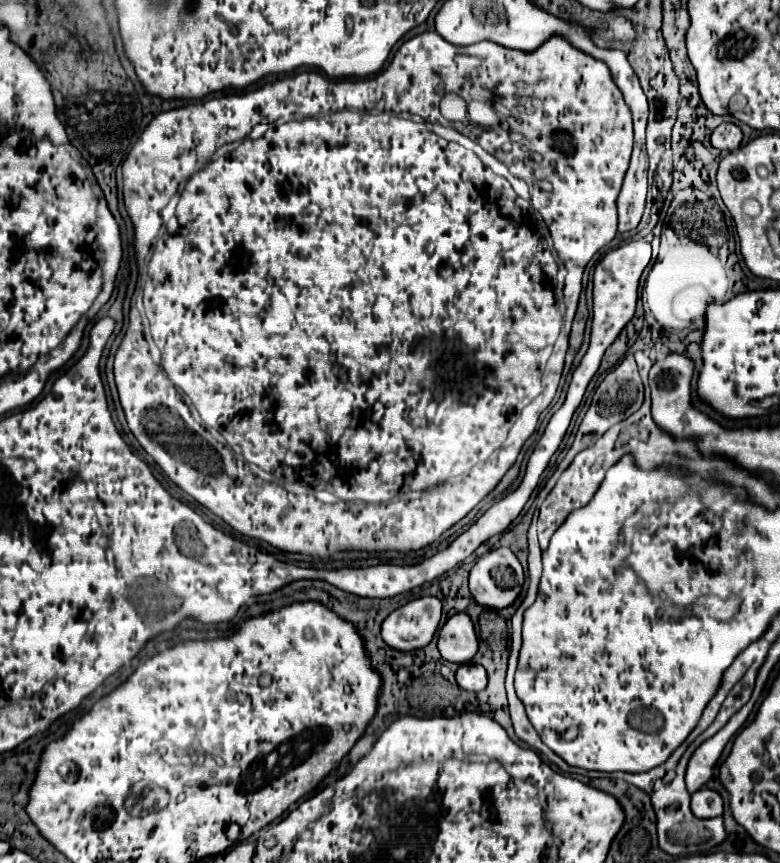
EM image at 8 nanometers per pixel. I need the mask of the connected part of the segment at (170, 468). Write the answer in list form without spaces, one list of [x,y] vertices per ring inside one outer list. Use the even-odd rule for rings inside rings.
[[[426,31],[426,33],[420,33],[420,35],[416,35],[416,37],[412,37],[412,39],[410,39],[410,41],[406,41],[406,43],[404,43],[404,45],[402,45],[402,47],[400,47],[400,49],[398,49],[398,51],[396,51],[396,55],[394,55],[394,59],[392,59],[392,61],[390,61],[390,65],[388,65],[388,67],[386,67],[386,69],[384,69],[384,71],[382,71],[382,73],[378,73],[378,75],[374,75],[374,76],[370,76],[370,77],[366,77],[366,78],[363,78],[363,79],[355,79],[355,80],[353,80],[353,79],[349,79],[349,78],[347,78],[347,79],[346,79],[346,78],[344,78],[344,79],[340,79],[340,80],[339,80],[339,81],[338,81],[338,80],[334,80],[334,79],[331,79],[331,80],[330,80],[330,79],[329,79],[329,78],[328,78],[328,77],[326,77],[326,76],[325,76],[325,75],[323,75],[323,74],[322,74],[322,73],[321,73],[321,72],[319,72],[319,71],[316,71],[316,70],[314,70],[314,71],[302,71],[302,73],[298,73],[298,75],[290,75],[290,77],[282,77],[282,79],[276,79],[276,81],[272,81],[272,83],[266,83],[266,85],[262,85],[262,87],[258,87],[258,89],[252,89],[252,91],[244,91],[244,93],[232,93],[232,95],[226,95],[226,97],[220,97],[220,99],[210,99],[210,101],[206,101],[206,103],[198,103],[198,105],[186,105],[186,107],[180,107],[180,109],[172,109],[172,111],[166,111],[166,113],[160,113],[160,115],[158,115],[158,117],[156,117],[156,119],[152,119],[152,123],[150,123],[150,125],[148,125],[148,127],[146,127],[146,129],[144,129],[144,133],[142,133],[142,135],[140,135],[140,139],[138,139],[138,141],[136,141],[136,145],[134,145],[134,147],[132,147],[132,151],[130,151],[130,155],[128,155],[128,157],[126,157],[126,161],[124,161],[124,163],[122,163],[122,181],[124,181],[124,205],[126,205],[126,213],[128,213],[128,217],[130,217],[130,221],[132,221],[132,225],[134,225],[134,251],[136,251],[136,261],[137,261],[137,264],[138,264],[138,271],[139,271],[139,274],[138,274],[138,279],[137,279],[137,283],[136,283],[136,288],[135,288],[135,292],[134,292],[134,294],[133,294],[133,296],[132,296],[132,298],[131,298],[131,303],[130,303],[130,312],[129,312],[129,315],[128,315],[128,331],[126,331],[126,335],[124,335],[124,339],[122,339],[122,343],[120,343],[120,347],[118,347],[118,351],[116,351],[116,359],[114,359],[114,377],[116,377],[116,387],[118,387],[118,395],[120,395],[120,403],[122,403],[122,409],[124,409],[124,415],[126,415],[126,421],[128,421],[128,427],[130,427],[130,431],[132,431],[132,433],[134,433],[134,437],[136,437],[136,439],[138,439],[138,443],[140,443],[140,445],[142,445],[142,447],[144,447],[144,451],[146,451],[146,453],[148,453],[148,455],[152,455],[152,459],[154,459],[154,461],[156,461],[156,463],[158,463],[158,465],[160,465],[160,467],[162,467],[162,471],[164,471],[164,473],[166,473],[166,475],[168,475],[168,477],[170,477],[170,479],[172,479],[172,481],[174,481],[174,483],[176,483],[176,485],[178,485],[178,487],[182,487],[182,489],[184,489],[184,491],[186,491],[186,493],[188,493],[188,495],[192,495],[192,497],[194,497],[194,499],[196,499],[196,501],[198,501],[198,503],[200,503],[200,505],[204,505],[204,507],[208,507],[208,509],[210,509],[210,511],[212,511],[212,513],[216,513],[216,515],[218,515],[218,517],[220,517],[220,519],[224,519],[224,521],[226,521],[226,523],[228,523],[228,525],[230,525],[230,527],[232,527],[232,529],[234,529],[234,531],[238,531],[238,533],[242,533],[242,535],[246,535],[246,537],[252,537],[252,539],[260,539],[260,541],[266,541],[266,543],[270,543],[270,545],[272,545],[272,547],[276,547],[276,549],[280,549],[280,551],[288,551],[288,553],[302,553],[302,555],[312,555],[312,557],[320,557],[320,559],[324,559],[324,557],[330,557],[330,555],[334,555],[334,553],[340,553],[340,551],[368,551],[368,553],[382,553],[382,551],[398,551],[398,553],[410,553],[410,551],[418,551],[418,549],[424,549],[424,547],[428,547],[428,545],[430,545],[430,543],[434,543],[434,541],[436,541],[436,539],[438,539],[438,537],[440,537],[440,535],[442,535],[442,533],[444,533],[444,531],[448,531],[448,529],[450,529],[450,527],[452,527],[452,525],[456,525],[456,523],[458,523],[458,521],[460,521],[460,519],[464,519],[464,517],[466,517],[466,515],[468,515],[468,513],[470,513],[470,511],[472,511],[472,509],[474,509],[474,507],[476,507],[476,505],[478,505],[478,503],[480,503],[480,501],[482,501],[482,499],[484,499],[484,497],[486,497],[486,495],[488,495],[488,493],[490,493],[490,491],[492,491],[492,489],[494,489],[494,487],[496,487],[496,485],[498,485],[498,483],[500,483],[500,479],[502,479],[502,477],[504,477],[504,473],[506,473],[506,471],[508,471],[508,469],[510,469],[510,468],[511,468],[511,466],[512,466],[512,465],[513,465],[513,464],[514,464],[514,463],[515,463],[515,461],[516,461],[516,459],[517,459],[517,457],[518,457],[518,455],[519,455],[519,453],[520,453],[520,449],[522,449],[522,445],[524,445],[524,441],[526,441],[526,440],[527,440],[527,439],[528,439],[528,438],[529,438],[529,437],[530,437],[530,436],[531,436],[531,435],[532,435],[532,434],[533,434],[533,433],[534,433],[534,432],[535,432],[535,430],[536,430],[536,429],[537,429],[537,427],[538,427],[538,425],[539,425],[539,417],[540,417],[540,415],[541,415],[541,413],[542,413],[542,412],[543,412],[543,411],[544,411],[544,409],[546,409],[546,407],[548,407],[548,405],[550,405],[550,403],[552,403],[552,400],[553,400],[553,399],[554,399],[554,395],[556,395],[556,391],[557,391],[557,389],[558,389],[558,387],[559,387],[559,384],[560,384],[560,379],[561,379],[561,376],[562,376],[562,372],[563,372],[563,369],[564,369],[564,364],[565,364],[565,356],[566,356],[566,353],[567,353],[567,350],[568,350],[568,348],[569,348],[569,334],[570,334],[570,331],[571,331],[571,326],[572,326],[572,322],[573,322],[573,320],[574,320],[574,317],[575,317],[575,314],[576,314],[576,310],[577,310],[577,307],[578,307],[578,302],[579,302],[579,298],[580,298],[580,294],[581,294],[581,291],[582,291],[582,273],[584,273],[584,267],[586,267],[586,263],[588,263],[588,261],[590,261],[590,259],[592,259],[592,257],[594,257],[594,253],[596,253],[596,251],[598,251],[598,249],[600,249],[600,247],[604,247],[604,245],[608,245],[608,243],[610,243],[610,241],[612,241],[612,239],[614,239],[614,235],[616,235],[616,197],[618,197],[618,193],[620,193],[620,187],[622,187],[622,179],[624,179],[624,173],[626,173],[626,169],[628,169],[628,163],[630,163],[630,155],[632,155],[632,143],[634,143],[634,141],[632,141],[632,139],[634,139],[634,135],[632,135],[632,113],[630,113],[630,109],[628,109],[628,105],[626,105],[626,103],[624,103],[624,99],[622,99],[622,93],[620,93],[620,91],[618,91],[618,87],[616,87],[616,83],[614,83],[614,81],[612,81],[612,75],[610,75],[610,69],[608,69],[608,65],[606,65],[606,63],[604,63],[604,61],[598,61],[598,59],[594,59],[594,57],[590,57],[590,55],[586,55],[586,53],[582,53],[582,51],[580,51],[580,49],[576,49],[576,47],[574,47],[574,45],[572,45],[572,43],[570,43],[570,41],[568,41],[568,39],[566,39],[566,37],[560,37],[560,35],[556,35],[556,37],[550,37],[550,39],[548,39],[548,41],[546,41],[546,43],[544,43],[544,45],[540,45],[540,49],[534,49],[534,51],[532,51],[532,53],[520,53],[520,51],[518,51],[518,49],[508,49],[508,47],[502,47],[502,45],[496,45],[496,43],[492,43],[492,41],[484,41],[484,43],[482,43],[482,41],[480,41],[480,43],[474,43],[474,45],[466,45],[466,47],[456,47],[456,45],[450,45],[450,43],[448,43],[448,41],[444,41],[444,39],[442,39],[442,37],[440,37],[440,35],[438,35],[438,33],[436,33],[436,31]],[[446,93],[456,93],[456,95],[460,95],[460,97],[462,97],[462,99],[464,99],[464,101],[472,101],[472,99],[478,99],[478,101],[488,101],[488,99],[490,99],[490,97],[492,97],[492,101],[502,101],[502,103],[504,103],[504,107],[510,107],[510,111],[512,111],[512,113],[514,113],[514,117],[512,117],[512,119],[510,119],[510,121],[508,121],[508,123],[510,123],[510,131],[516,131],[516,143],[524,143],[524,145],[522,145],[522,144],[520,144],[520,154],[516,154],[516,150],[514,150],[514,147],[515,147],[515,146],[517,146],[517,147],[519,147],[519,146],[518,146],[518,144],[517,144],[517,145],[515,145],[515,144],[514,144],[514,143],[512,143],[512,142],[510,142],[510,141],[509,141],[509,140],[507,140],[507,139],[506,139],[506,140],[505,140],[505,139],[504,139],[504,137],[503,137],[503,133],[504,133],[504,130],[503,130],[503,129],[502,129],[502,128],[501,128],[501,127],[496,127],[496,128],[491,128],[491,129],[489,129],[489,130],[487,130],[487,129],[485,129],[485,128],[483,128],[483,127],[482,127],[482,128],[481,128],[481,129],[480,129],[480,133],[477,133],[477,134],[474,134],[474,136],[464,136],[464,134],[463,134],[463,133],[462,133],[462,132],[461,132],[461,129],[458,129],[458,128],[459,128],[459,127],[457,127],[457,128],[456,128],[456,126],[455,126],[455,124],[454,124],[454,123],[452,123],[452,124],[451,124],[451,122],[449,122],[449,121],[447,121],[447,120],[446,120],[446,119],[444,119],[444,118],[443,118],[443,116],[442,116],[442,115],[441,115],[441,113],[440,113],[440,111],[439,111],[439,102],[440,102],[440,101],[441,101],[441,99],[442,99],[442,97],[443,97],[443,96],[444,96],[444,95],[446,95]],[[256,125],[268,125],[268,129],[266,129],[266,131],[264,131],[264,133],[262,133],[262,135],[260,135],[260,137],[256,137],[256,139],[250,139],[250,137],[248,137],[248,133],[250,133],[250,131],[252,131],[252,129],[254,129],[254,127],[256,127]],[[226,143],[236,143],[236,147],[234,147],[234,149],[232,149],[232,151],[226,151]],[[182,179],[188,179],[188,181],[186,181],[186,187],[184,187],[184,191],[182,191],[182,193],[180,193],[180,195],[182,195],[182,197],[180,197],[180,203],[178,203],[178,209],[176,209],[176,204],[174,204],[174,203],[176,203],[176,201],[177,201],[177,198],[178,198],[178,196],[179,196],[179,190],[180,190],[180,181],[182,181]],[[530,193],[532,193],[532,195],[534,195],[534,197],[532,197],[532,205],[534,205],[534,207],[536,207],[536,209],[538,209],[538,211],[540,211],[540,215],[544,215],[544,221],[546,221],[546,225],[547,225],[547,229],[548,229],[548,231],[549,231],[549,232],[548,232],[548,233],[547,233],[547,234],[549,234],[549,235],[550,235],[550,237],[551,237],[551,239],[552,239],[552,240],[553,240],[553,245],[554,245],[554,248],[555,248],[555,249],[556,249],[556,251],[558,251],[558,257],[560,257],[560,259],[562,259],[562,263],[564,263],[564,265],[566,265],[566,268],[565,268],[565,267],[564,267],[564,266],[560,266],[560,267],[559,267],[559,266],[558,266],[558,265],[556,265],[556,261],[554,261],[554,257],[552,257],[552,253],[550,253],[550,252],[551,252],[551,251],[550,251],[550,249],[549,249],[549,247],[548,247],[548,244],[547,244],[547,242],[546,242],[546,239],[544,239],[544,233],[546,233],[546,227],[544,227],[544,223],[542,223],[542,219],[540,219],[540,217],[538,217],[538,213],[530,213],[530,205],[526,205],[526,207],[524,207],[524,205],[520,205],[520,197],[521,197],[521,198],[522,198],[522,199],[524,199],[524,200],[527,200],[527,201],[531,201],[531,195],[530,195]],[[404,481],[408,481],[408,483],[410,483],[410,481],[412,481],[412,495],[402,495],[402,487],[406,487],[406,485],[404,485]]]

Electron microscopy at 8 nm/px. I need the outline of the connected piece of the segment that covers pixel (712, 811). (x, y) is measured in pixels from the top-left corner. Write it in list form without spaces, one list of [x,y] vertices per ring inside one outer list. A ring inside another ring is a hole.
[[[700,789],[692,795],[692,813],[700,819],[712,819],[720,817],[724,811],[722,797],[712,789]]]

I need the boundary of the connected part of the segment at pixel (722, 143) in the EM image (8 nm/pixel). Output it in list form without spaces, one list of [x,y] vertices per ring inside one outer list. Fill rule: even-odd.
[[[722,123],[712,133],[712,147],[720,151],[736,151],[742,143],[742,131],[734,123]]]

